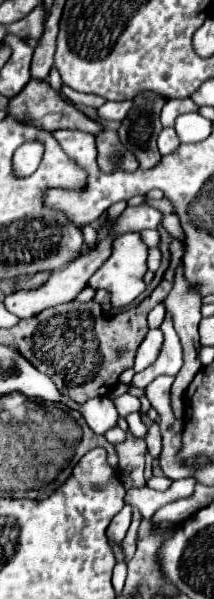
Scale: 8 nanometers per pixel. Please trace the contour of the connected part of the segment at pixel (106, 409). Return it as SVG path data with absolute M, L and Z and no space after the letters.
M92 398L92 400L84 402L82 406L70 402L70 406L82 412L87 425L96 434L106 434L110 428L118 426L118 412L116 412L114 404L110 402L110 398Z

